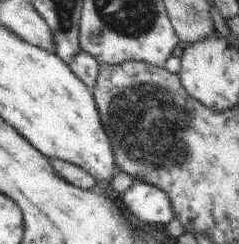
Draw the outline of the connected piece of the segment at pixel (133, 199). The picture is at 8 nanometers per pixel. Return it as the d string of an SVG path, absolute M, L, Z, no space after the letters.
M135 181L120 198L121 203L147 225L167 225L174 218L169 198L151 184Z

